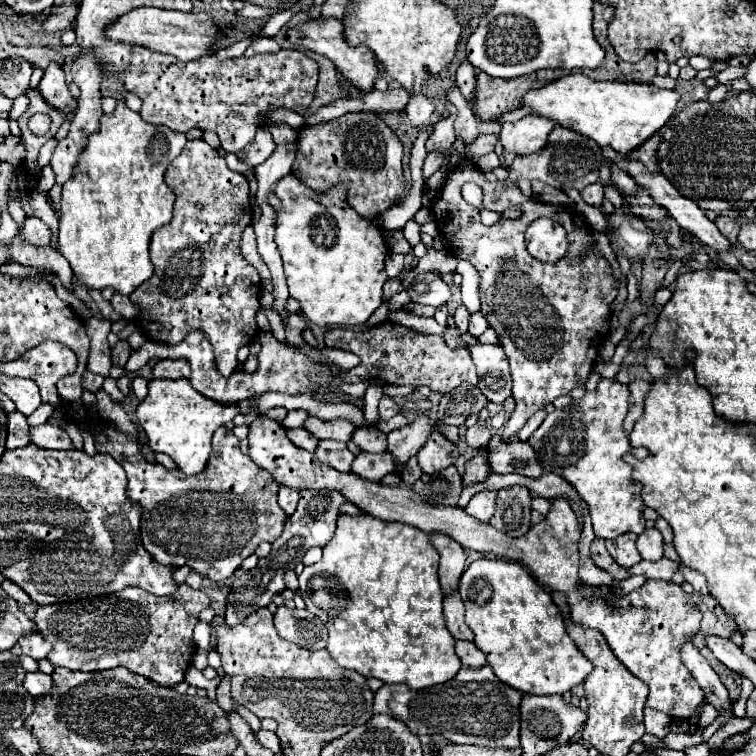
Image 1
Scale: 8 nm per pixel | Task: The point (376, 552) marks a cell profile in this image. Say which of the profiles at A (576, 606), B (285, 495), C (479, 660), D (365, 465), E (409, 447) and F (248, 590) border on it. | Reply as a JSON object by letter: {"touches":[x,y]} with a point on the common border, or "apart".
{"A":{"touches":[396,521]},"B":"apart","C":{"touches":[456,653]},"D":"apart","E":"apart","F":{"touches":[334,531]}}

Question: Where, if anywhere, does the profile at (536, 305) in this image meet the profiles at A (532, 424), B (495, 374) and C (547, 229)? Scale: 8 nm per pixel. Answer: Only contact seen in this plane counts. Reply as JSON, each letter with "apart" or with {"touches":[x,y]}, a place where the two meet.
{"A":{"touches":[526,421]},"B":{"touches":[509,367]},"C":{"touches":[528,248]}}

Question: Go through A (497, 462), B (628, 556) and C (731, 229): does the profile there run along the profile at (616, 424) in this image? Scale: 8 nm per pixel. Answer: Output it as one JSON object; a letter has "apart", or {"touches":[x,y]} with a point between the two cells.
{"A":{"touches":[536,455]},"B":{"touches":[622,533]},"C":"apart"}

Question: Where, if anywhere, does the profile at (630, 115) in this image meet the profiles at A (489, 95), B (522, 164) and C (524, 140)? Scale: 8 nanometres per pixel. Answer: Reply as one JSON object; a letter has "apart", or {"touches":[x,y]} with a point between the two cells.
{"A":{"touches":[536,88]},"B":{"touches":[581,134]},"C":{"touches":[545,118]}}

